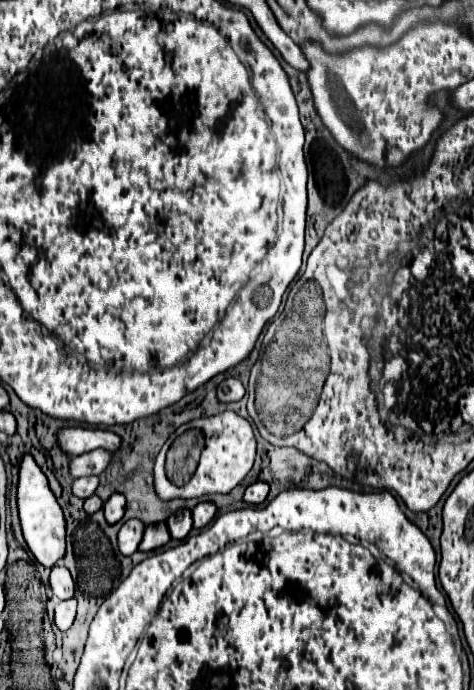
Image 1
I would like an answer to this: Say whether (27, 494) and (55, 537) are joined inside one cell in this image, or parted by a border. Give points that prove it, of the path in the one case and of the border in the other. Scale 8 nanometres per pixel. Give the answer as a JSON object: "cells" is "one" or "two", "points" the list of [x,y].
{"cells":"one","points":[[47,515]]}

